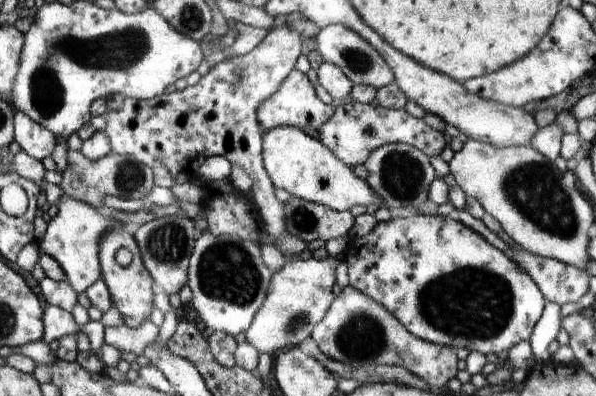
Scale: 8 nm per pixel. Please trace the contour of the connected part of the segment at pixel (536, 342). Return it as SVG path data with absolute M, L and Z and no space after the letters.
M546 302L541 318L533 327L529 342L534 360L537 363L548 363L551 360L548 345L556 339L561 329L560 306L554 302Z

